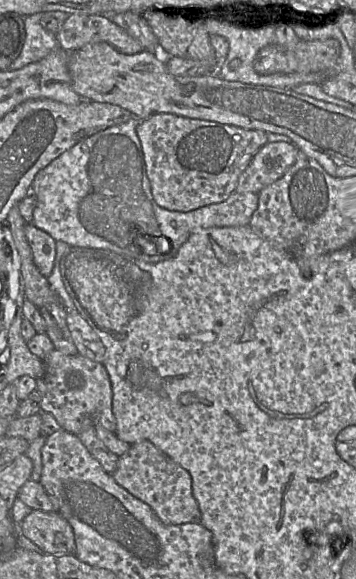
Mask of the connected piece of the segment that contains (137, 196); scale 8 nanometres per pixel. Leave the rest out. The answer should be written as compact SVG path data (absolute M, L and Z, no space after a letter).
M138 118L128 120L127 122L109 127L103 131L95 133L89 137L78 142L75 146L65 151L59 157L54 159L49 165L40 170L33 182L30 189L30 193L34 195L36 198L36 206L33 211L33 217L31 224L35 227L43 230L47 234L49 234L54 240L56 240L56 257L54 262L54 268L52 270L51 275L47 278L48 283L51 288L57 294L59 301L66 308L66 310L74 310L76 309L73 300L68 294L64 282L62 280L61 275L61 259L68 252L71 247L82 247L82 248L92 248L92 249L105 249L117 253L119 255L125 256L127 258L144 261L147 263L156 263L160 261L164 261L172 258L176 255L180 247L185 243L185 241L189 238L189 236L201 229L214 228L214 227L243 227L248 226L250 224L251 218L257 209L258 206L258 194L254 194L251 192L248 193L238 193L237 191L233 192L225 201L217 204L207 205L201 208L198 208L189 212L178 212L178 211L170 211L160 207L154 200L151 193L151 185L148 179L144 156L142 151L142 146L140 139L136 133L136 127L141 120Z

